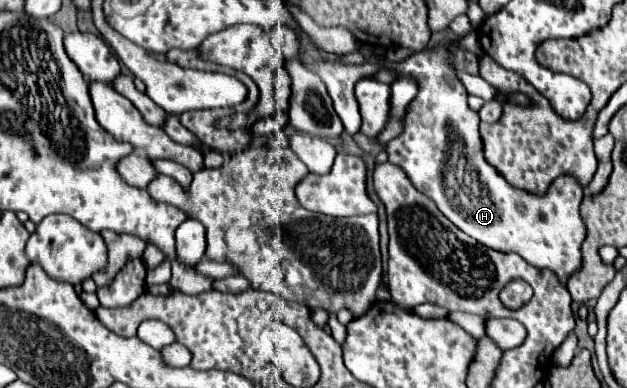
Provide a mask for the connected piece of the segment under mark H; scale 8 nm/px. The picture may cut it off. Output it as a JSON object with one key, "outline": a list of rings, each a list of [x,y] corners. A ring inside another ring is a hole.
{"outline":[[[361,45],[359,53],[365,57],[367,63],[375,63],[385,71],[393,71],[397,73],[397,77],[413,77],[419,85],[417,97],[409,103],[405,131],[391,141],[389,163],[401,167],[407,173],[413,187],[431,197],[437,209],[463,233],[477,239],[489,249],[503,253],[519,253],[533,267],[547,267],[557,273],[561,283],[567,283],[567,277],[581,267],[581,243],[585,239],[585,225],[579,215],[583,189],[577,187],[577,181],[573,177],[569,179],[569,175],[563,175],[555,179],[555,183],[547,189],[547,195],[529,195],[511,187],[493,167],[489,167],[489,163],[483,157],[483,145],[479,137],[479,115],[471,111],[471,107],[467,105],[467,89],[457,77],[449,47],[437,45],[399,63],[389,63],[385,59],[385,53],[375,53],[371,45]]]}

